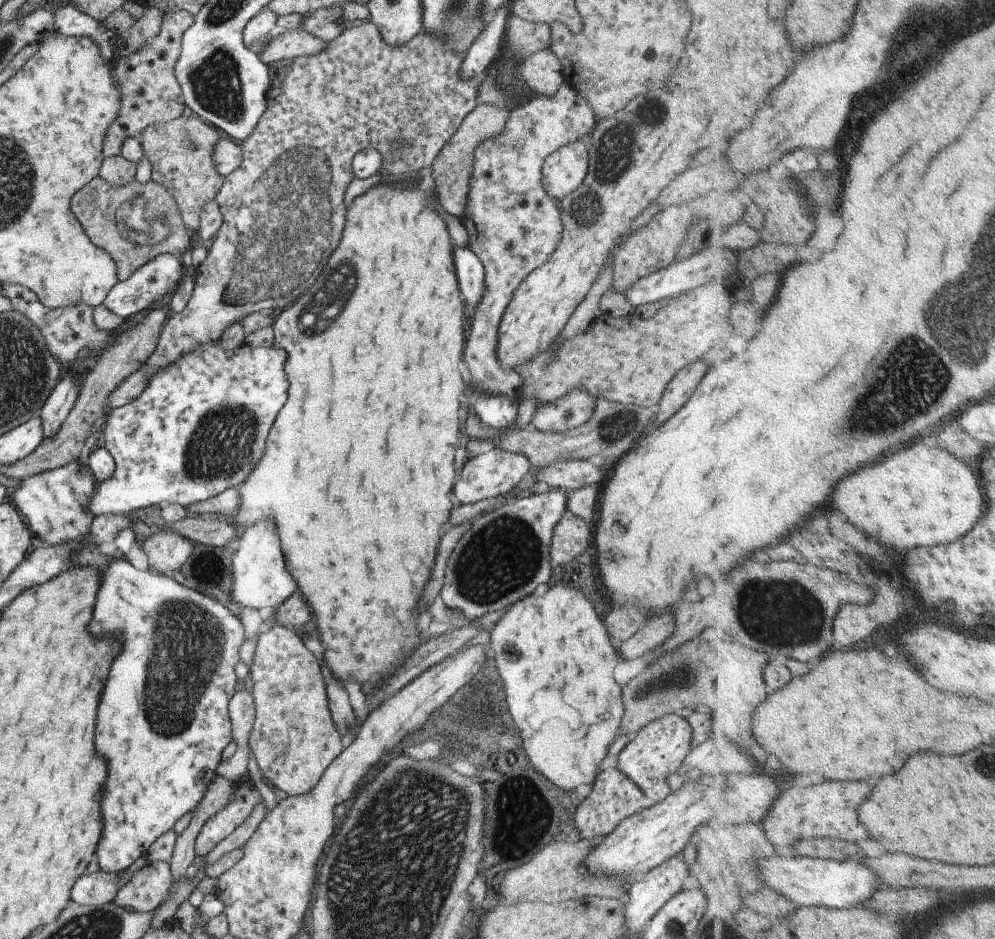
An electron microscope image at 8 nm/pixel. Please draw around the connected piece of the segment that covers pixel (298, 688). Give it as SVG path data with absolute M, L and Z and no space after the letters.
M273 625L258 634L251 662L249 692L254 719L248 742L262 782L271 790L285 792L288 797L303 794L317 784L322 772L339 756L344 746L330 717L320 666L297 637L297 631L279 625Z

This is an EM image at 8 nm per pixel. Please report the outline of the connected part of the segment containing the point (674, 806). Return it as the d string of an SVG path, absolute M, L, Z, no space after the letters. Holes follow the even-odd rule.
M759 770L751 774L740 775L703 775L695 777L692 782L682 784L675 792L669 792L663 800L651 806L637 810L637 812L620 820L610 830L609 834L598 839L592 849L586 854L580 866L589 874L609 876L618 875L627 883L633 884L636 880L645 876L652 868L658 867L663 861L675 857L677 852L687 852L692 847L702 845L711 839L725 839L741 829L741 825L735 823L735 816L743 816L743 822L759 824L761 818L765 818L772 804L777 802L780 792L785 786L790 785L790 778L783 771L783 776L771 777L767 774L759 776ZM711 812L727 812L727 816L711 816Z

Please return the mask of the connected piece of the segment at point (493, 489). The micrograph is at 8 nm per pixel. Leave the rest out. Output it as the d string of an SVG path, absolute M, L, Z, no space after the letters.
M493 447L486 453L460 461L453 490L460 506L473 505L476 502L509 493L517 484L525 480L530 468L530 464L523 455Z

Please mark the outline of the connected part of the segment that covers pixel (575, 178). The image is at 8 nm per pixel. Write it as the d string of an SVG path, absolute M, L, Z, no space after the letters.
M580 139L560 146L542 162L541 182L557 202L573 192L585 178L588 152Z

